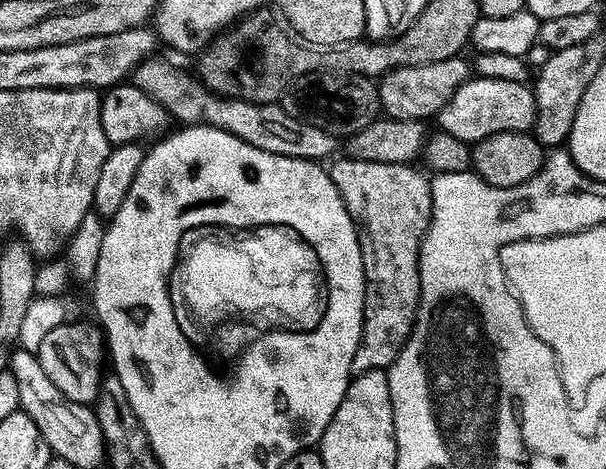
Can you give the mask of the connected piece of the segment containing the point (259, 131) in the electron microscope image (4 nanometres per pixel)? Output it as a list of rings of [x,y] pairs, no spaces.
[[[149,57],[144,60],[143,63],[139,63],[135,71],[132,72],[130,79],[131,82],[138,88],[145,91],[147,95],[154,101],[158,101],[164,107],[164,110],[168,112],[169,116],[173,120],[181,119],[181,124],[184,125],[199,125],[201,127],[217,127],[222,129],[226,133],[230,133],[234,137],[238,137],[242,141],[246,141],[250,145],[254,145],[258,149],[266,149],[266,153],[274,153],[275,155],[285,155],[286,157],[294,157],[295,159],[310,159],[313,161],[324,161],[324,158],[331,153],[332,150],[337,150],[338,139],[337,136],[326,133],[322,129],[318,129],[318,125],[306,125],[306,121],[298,121],[298,117],[290,117],[290,113],[286,113],[283,106],[277,105],[276,103],[251,103],[250,101],[242,101],[241,99],[227,99],[225,95],[218,95],[216,92],[211,91],[206,84],[204,84],[199,77],[199,74],[193,73],[192,75],[188,71],[183,71],[180,67],[175,67],[172,63],[167,63],[164,59],[156,59],[157,57]]]

